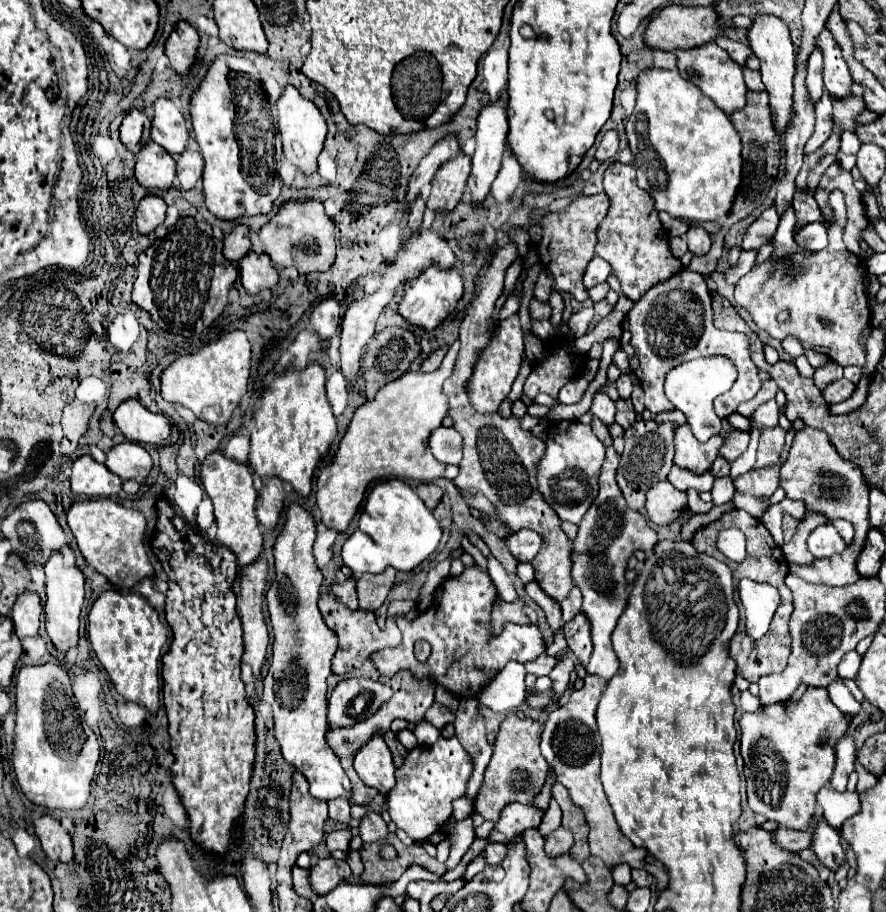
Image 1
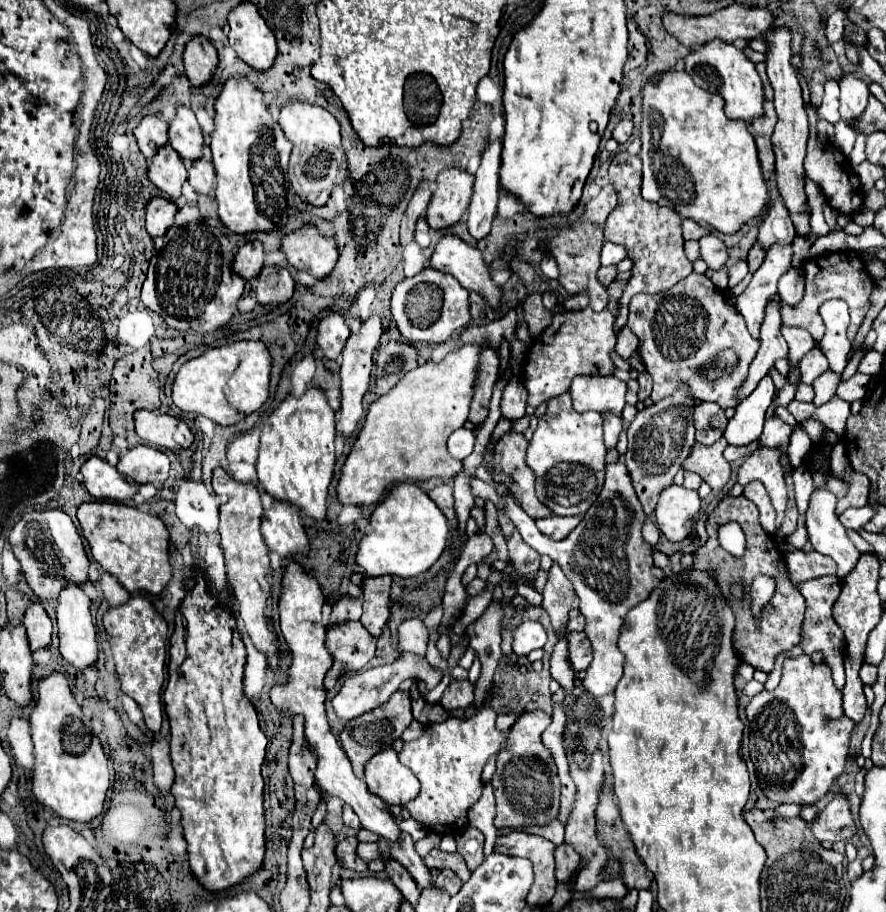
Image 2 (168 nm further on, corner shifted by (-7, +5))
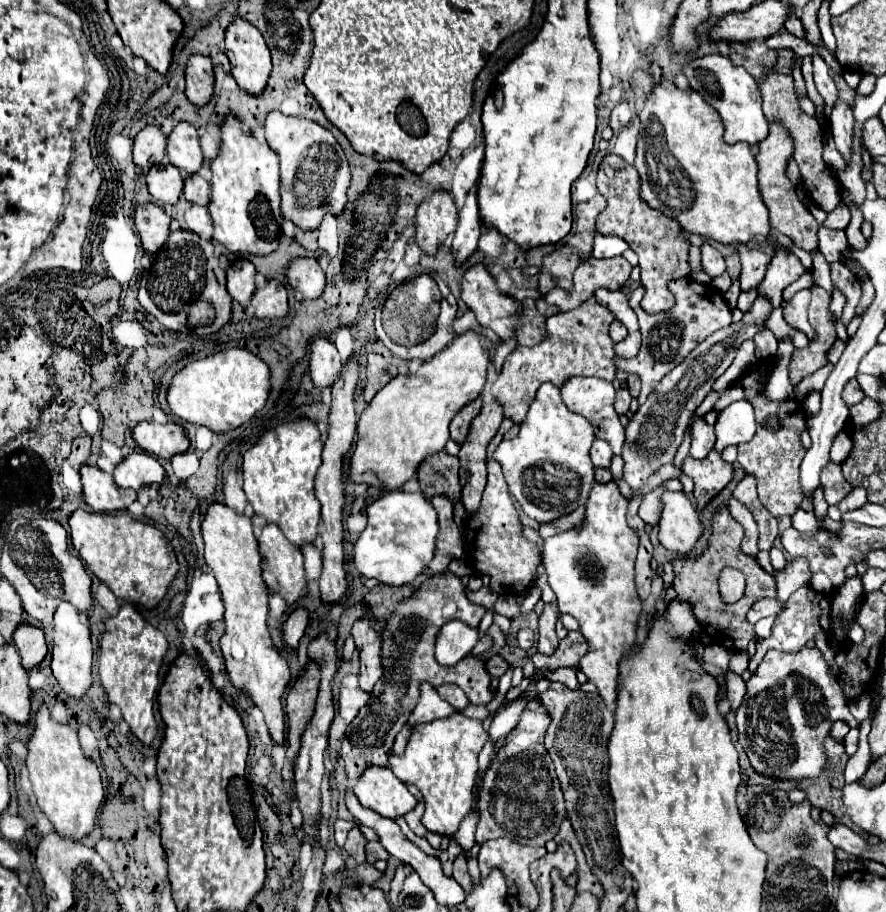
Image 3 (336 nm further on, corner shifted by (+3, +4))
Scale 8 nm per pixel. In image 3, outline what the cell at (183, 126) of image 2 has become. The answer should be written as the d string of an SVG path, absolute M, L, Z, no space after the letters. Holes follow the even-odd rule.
M178 122L168 134L168 160L178 166L184 174L198 172L202 164L202 150L198 144L196 128L188 122Z

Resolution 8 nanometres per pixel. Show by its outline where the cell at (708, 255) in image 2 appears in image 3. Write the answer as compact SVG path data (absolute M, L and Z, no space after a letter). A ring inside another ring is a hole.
M704 242L700 250L702 250L702 270L708 276L712 276L712 278L720 276L726 270L726 264L724 264L722 254L712 244L708 244L708 242Z

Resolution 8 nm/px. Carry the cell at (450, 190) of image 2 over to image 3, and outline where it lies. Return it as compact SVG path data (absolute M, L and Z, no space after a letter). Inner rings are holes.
M436 190L428 200L418 206L416 212L416 244L434 254L438 244L456 230L458 208L454 196L448 190Z

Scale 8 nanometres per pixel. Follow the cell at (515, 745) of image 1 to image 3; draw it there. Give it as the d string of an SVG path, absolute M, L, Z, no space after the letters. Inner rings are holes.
M524 710L516 728L506 736L502 748L494 756L484 774L480 790L480 820L476 826L476 842L484 844L492 838L508 838L526 846L544 846L558 832L566 816L564 796L554 772L552 758L544 748L544 734L550 724L546 712Z

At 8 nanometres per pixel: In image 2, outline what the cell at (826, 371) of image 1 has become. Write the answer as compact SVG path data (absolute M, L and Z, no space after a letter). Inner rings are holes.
M830 371L822 373L822 375L812 383L812 387L814 387L814 391L816 391L814 405L820 407L820 405L824 405L826 401L830 401L830 397L836 393L838 383L840 383L840 375L830 373Z

